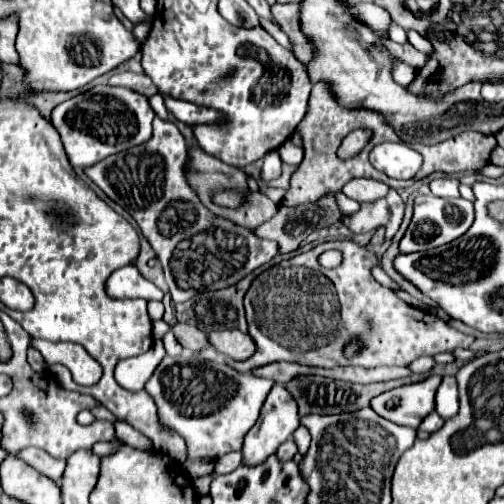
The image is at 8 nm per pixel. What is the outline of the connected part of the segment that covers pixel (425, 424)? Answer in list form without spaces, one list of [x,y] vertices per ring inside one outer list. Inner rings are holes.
[[[430,412],[430,414],[422,420],[420,430],[426,430],[426,432],[436,432],[442,424],[444,424],[444,420],[438,416],[438,412]]]

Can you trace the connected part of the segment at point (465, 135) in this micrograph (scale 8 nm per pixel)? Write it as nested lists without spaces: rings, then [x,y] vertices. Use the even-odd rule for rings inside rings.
[[[462,132],[454,138],[454,142],[440,142],[436,146],[436,152],[422,152],[422,148],[430,148],[430,146],[420,146],[420,154],[424,158],[424,164],[418,172],[418,176],[412,180],[422,180],[432,172],[448,172],[448,174],[456,174],[456,172],[468,172],[468,170],[480,170],[482,166],[488,164],[490,160],[490,152],[494,150],[494,136],[484,136],[478,132]]]

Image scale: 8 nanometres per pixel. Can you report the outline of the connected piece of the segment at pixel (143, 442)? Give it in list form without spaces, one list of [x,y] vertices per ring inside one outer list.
[[[116,420],[114,422],[116,437],[127,445],[138,449],[152,448],[152,442],[138,430],[132,428],[124,421]]]

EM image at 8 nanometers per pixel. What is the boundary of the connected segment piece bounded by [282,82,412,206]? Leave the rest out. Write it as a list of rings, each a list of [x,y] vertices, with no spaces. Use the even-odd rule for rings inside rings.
[[[318,82],[312,86],[308,112],[306,112],[304,120],[300,122],[300,126],[296,128],[304,138],[304,160],[298,166],[298,170],[292,174],[290,188],[282,200],[282,206],[298,206],[304,202],[318,200],[320,196],[324,196],[328,192],[334,192],[334,190],[340,192],[342,186],[352,178],[376,178],[376,180],[384,180],[392,188],[404,188],[408,184],[412,184],[412,182],[392,180],[392,178],[384,176],[382,172],[378,172],[370,162],[364,162],[364,160],[368,160],[366,158],[368,154],[360,154],[360,162],[352,162],[352,160],[344,162],[336,156],[340,140],[358,128],[372,128],[374,130],[374,138],[370,140],[368,148],[374,148],[374,144],[380,144],[380,142],[396,142],[394,128],[388,124],[388,120],[384,120],[384,116],[380,112],[366,110],[366,108],[356,108],[356,110],[344,108],[342,104],[338,104],[338,100],[332,92],[332,86],[328,82]]]

